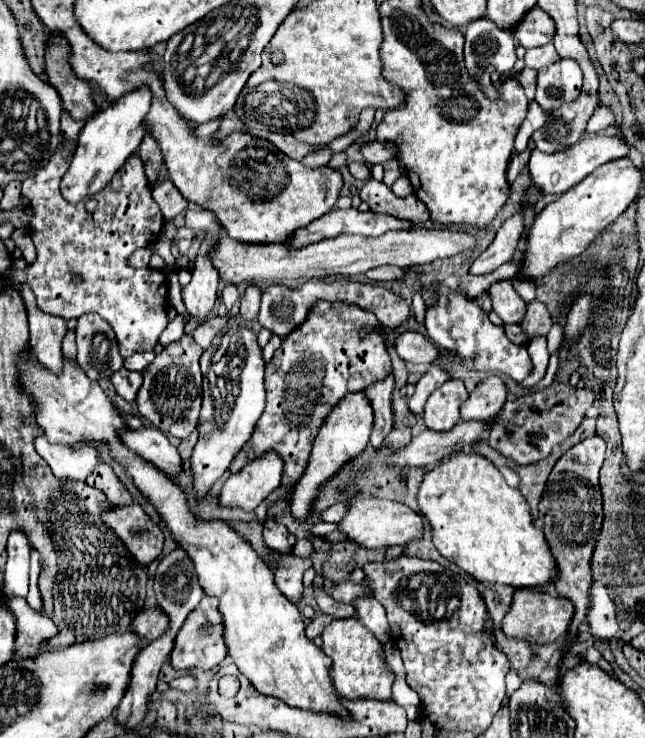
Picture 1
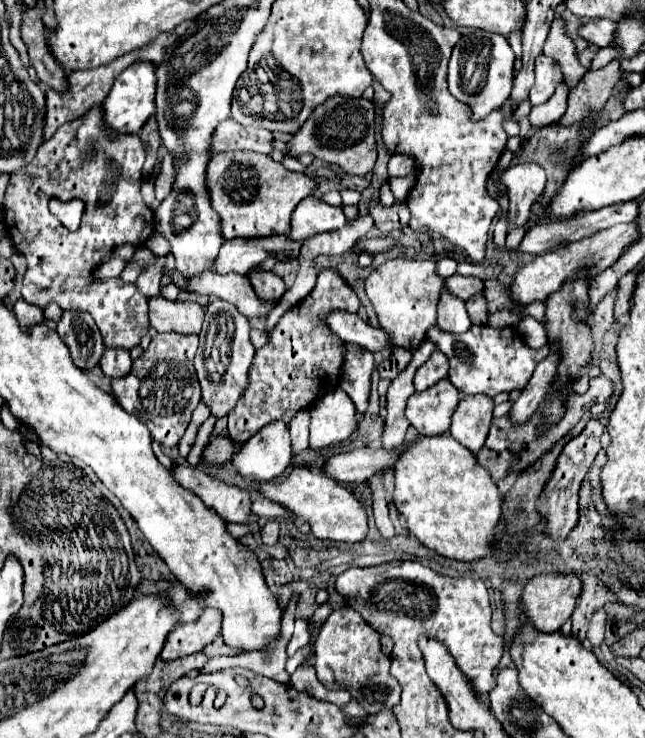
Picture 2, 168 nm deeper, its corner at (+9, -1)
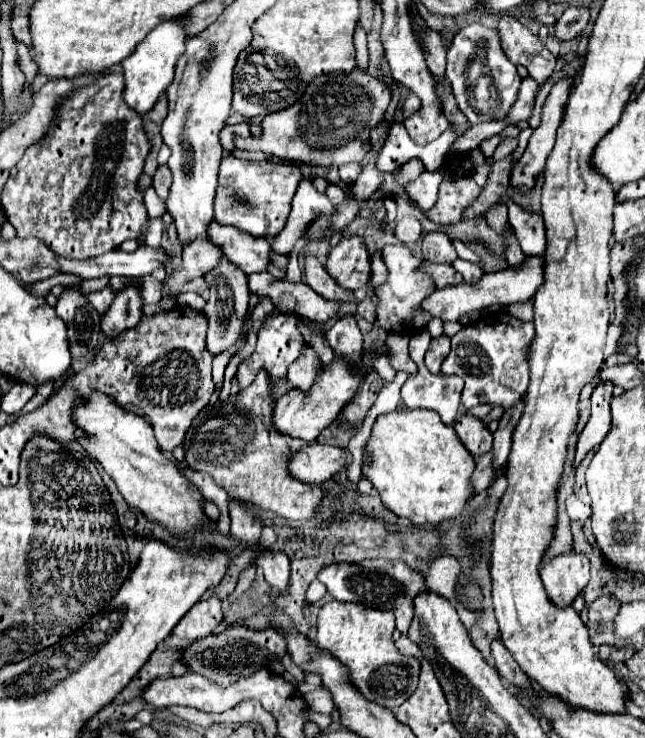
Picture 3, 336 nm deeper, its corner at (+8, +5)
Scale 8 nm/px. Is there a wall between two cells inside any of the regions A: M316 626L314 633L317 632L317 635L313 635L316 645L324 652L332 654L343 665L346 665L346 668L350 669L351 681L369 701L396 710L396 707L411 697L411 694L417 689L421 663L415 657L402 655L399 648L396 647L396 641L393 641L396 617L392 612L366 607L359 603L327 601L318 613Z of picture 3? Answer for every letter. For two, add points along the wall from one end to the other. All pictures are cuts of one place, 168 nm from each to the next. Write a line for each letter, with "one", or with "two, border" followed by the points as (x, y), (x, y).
A: one

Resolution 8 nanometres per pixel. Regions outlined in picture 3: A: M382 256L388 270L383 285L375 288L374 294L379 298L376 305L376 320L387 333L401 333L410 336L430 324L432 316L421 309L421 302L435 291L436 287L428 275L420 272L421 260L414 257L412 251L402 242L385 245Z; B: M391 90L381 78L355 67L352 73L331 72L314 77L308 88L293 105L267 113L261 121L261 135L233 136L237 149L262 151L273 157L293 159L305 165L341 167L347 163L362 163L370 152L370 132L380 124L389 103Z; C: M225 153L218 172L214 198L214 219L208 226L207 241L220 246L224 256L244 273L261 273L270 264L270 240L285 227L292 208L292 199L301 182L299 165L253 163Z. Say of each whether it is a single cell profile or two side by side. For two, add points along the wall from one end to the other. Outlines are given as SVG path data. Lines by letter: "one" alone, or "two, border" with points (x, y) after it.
A: one
B: one
C: two, border (214, 219), (223, 225), (232, 225), (244, 232), (255, 236), (263, 236), (269, 240)

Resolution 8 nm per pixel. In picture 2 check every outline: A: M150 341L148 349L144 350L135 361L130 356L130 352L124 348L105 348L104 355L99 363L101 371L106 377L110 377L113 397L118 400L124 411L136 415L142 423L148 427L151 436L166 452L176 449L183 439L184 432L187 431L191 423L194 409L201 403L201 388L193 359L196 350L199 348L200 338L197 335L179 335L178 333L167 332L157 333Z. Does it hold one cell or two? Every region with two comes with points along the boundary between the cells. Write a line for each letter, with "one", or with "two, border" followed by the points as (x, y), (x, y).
A: two, border (133, 361), (130, 370), (126, 374), (119, 378), (111, 379)

